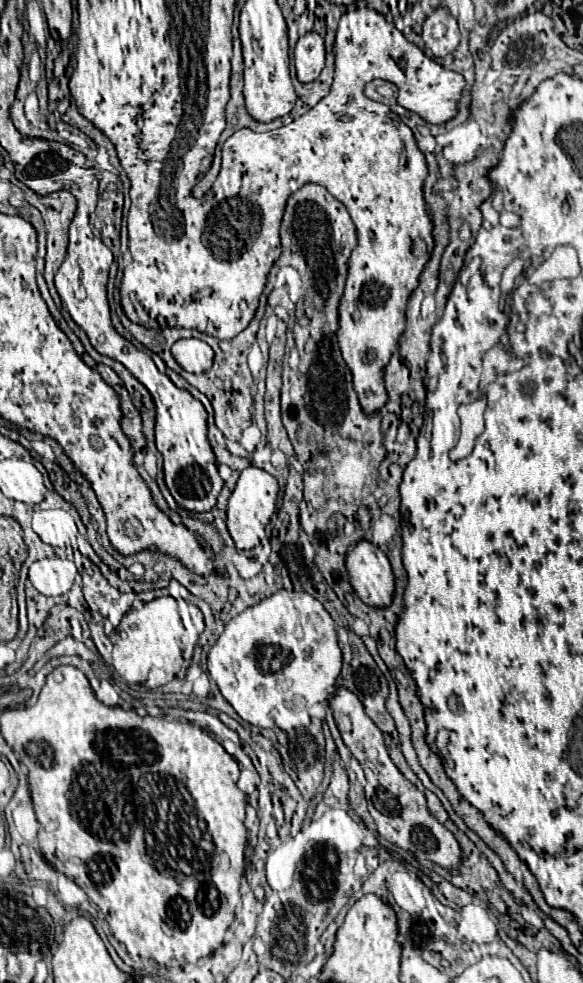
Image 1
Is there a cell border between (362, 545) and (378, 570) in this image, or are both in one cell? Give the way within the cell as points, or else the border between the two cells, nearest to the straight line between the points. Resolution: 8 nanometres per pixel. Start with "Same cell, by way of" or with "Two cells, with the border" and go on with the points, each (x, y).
Same cell, by way of (369, 559)

